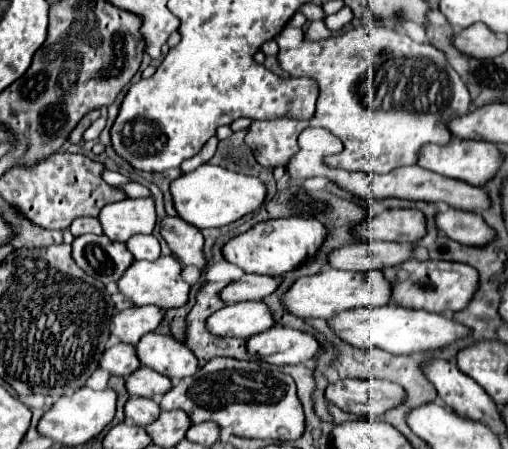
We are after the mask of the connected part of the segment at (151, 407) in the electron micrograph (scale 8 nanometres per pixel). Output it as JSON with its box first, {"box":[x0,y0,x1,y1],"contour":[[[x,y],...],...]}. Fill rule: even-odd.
{"box":[125,398,161,426],"contour":[[[129,398],[125,404],[125,418],[137,426],[151,424],[161,414],[159,404],[151,398]]]}

